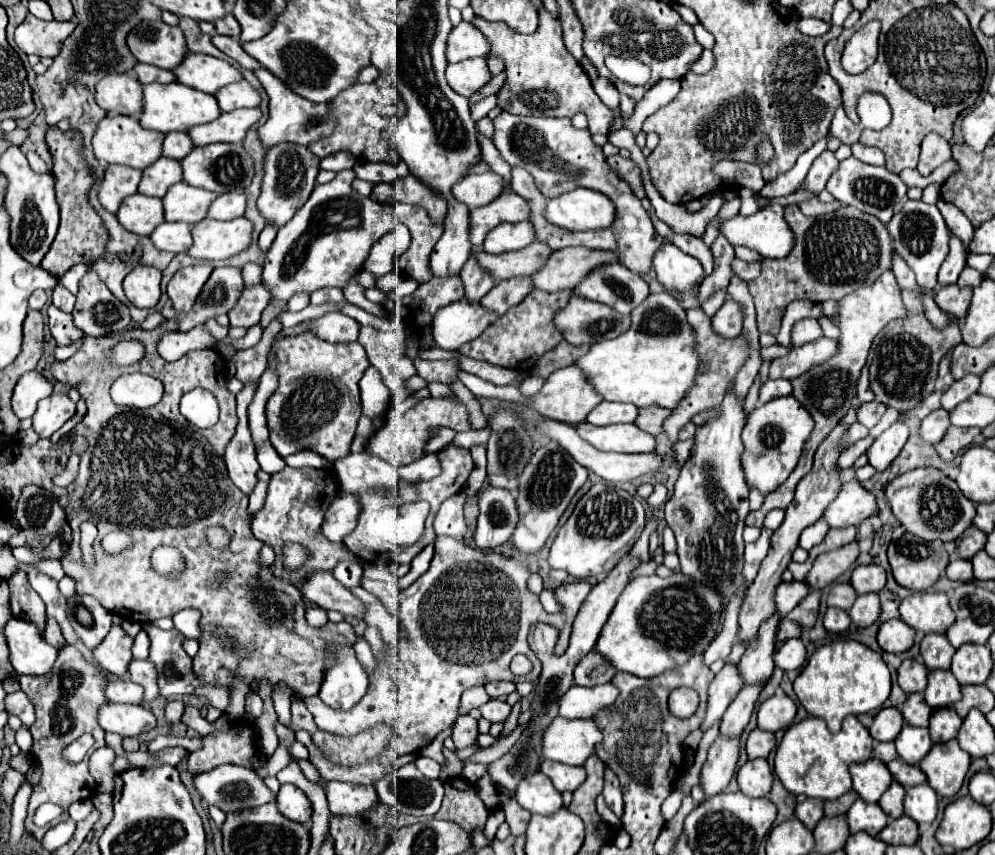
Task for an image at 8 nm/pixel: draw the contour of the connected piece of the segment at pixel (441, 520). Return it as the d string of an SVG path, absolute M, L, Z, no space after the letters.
M464 491L449 497L443 502L441 510L435 516L433 528L437 534L453 536L457 540L463 540L467 531L464 518L464 504L466 494Z

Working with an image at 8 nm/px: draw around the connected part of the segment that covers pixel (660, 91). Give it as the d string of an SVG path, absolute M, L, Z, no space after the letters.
M663 80L663 82L659 82L657 86L653 86L653 88L637 102L635 114L633 114L631 120L625 120L625 126L629 126L635 134L641 132L643 120L645 120L651 112L655 112L655 110L659 110L663 104L667 104L677 92L679 92L679 82L677 82L677 80Z

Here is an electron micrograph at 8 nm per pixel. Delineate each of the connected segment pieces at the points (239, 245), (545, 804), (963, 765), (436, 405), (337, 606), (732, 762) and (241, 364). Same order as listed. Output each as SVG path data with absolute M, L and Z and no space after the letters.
M241 216L229 222L201 220L193 226L193 246L189 254L197 260L227 260L251 244L253 224Z
M543 772L527 776L519 784L517 802L531 814L541 814L541 816L551 816L563 808L561 792L555 790L551 780L543 776Z
M949 740L931 748L931 752L921 760L921 770L927 774L929 786L939 796L951 798L961 790L969 764L971 756L959 748L957 740Z
M423 398L417 404L413 404L401 416L397 416L393 412L387 412L383 428L379 428L379 432L375 432L367 440L365 450L375 454L377 458L387 460L395 468L401 468L401 466L407 466L407 464L423 458L423 448L431 440L431 432L435 428L439 428L439 426L453 426L456 432L470 430L469 415L467 410L465 410L465 406L461 402L457 402L455 398L449 398L449 400L443 400L443 398Z
M317 572L301 586L301 594L309 600L321 604L327 610L337 610L343 616L363 620L365 618L365 604L351 594L331 572Z
M719 736L711 746L707 760L701 768L701 786L705 788L707 798L721 792L735 774L739 758L739 738Z
M272 320L268 327L263 329L263 334L259 344L255 344L253 348L245 350L245 352L237 352L231 362L235 362L237 366L237 380L241 380L243 384L257 384L261 374L267 368L267 354L271 348L273 339L281 332L281 324L277 320Z

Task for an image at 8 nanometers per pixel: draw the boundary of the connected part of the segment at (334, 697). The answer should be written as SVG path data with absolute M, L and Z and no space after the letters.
M335 644L331 646L337 652L337 664L325 672L319 698L339 710L353 708L367 694L367 676L351 646Z

